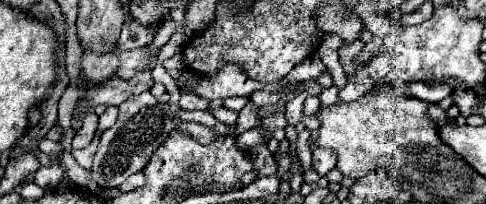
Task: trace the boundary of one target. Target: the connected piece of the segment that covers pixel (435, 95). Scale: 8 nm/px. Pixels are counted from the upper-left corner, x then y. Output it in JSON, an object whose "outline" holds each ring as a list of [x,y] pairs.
{"outline":[[[411,83],[409,89],[407,89],[407,95],[409,97],[417,97],[421,101],[427,101],[427,103],[439,103],[441,99],[449,97],[453,93],[453,87],[449,87],[447,83]]]}

